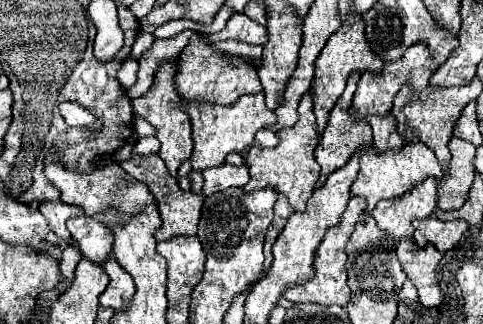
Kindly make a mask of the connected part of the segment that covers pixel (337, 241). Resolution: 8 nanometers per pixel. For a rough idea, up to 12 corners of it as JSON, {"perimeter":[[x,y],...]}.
{"perimeter":[[352,197],[340,225],[328,229],[314,259],[314,279],[284,291],[296,303],[350,301],[344,251],[366,209]]}

